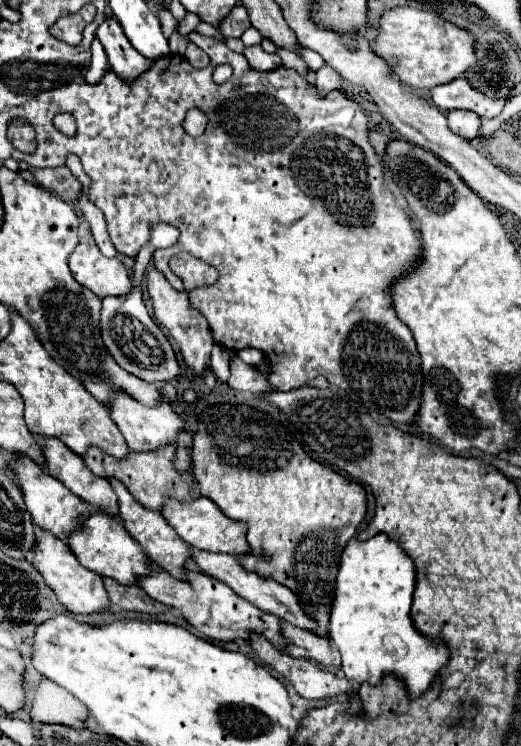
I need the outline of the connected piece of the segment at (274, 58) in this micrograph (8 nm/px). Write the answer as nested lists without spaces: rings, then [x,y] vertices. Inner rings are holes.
[[[260,44],[246,47],[243,55],[247,58],[250,66],[257,72],[267,72],[275,70],[281,66],[281,58],[276,53],[266,53]]]

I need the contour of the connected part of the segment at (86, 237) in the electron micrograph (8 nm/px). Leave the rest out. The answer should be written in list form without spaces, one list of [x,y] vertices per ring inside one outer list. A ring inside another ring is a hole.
[[[85,220],[79,222],[79,244],[69,256],[69,268],[75,280],[99,298],[125,296],[133,288],[125,266],[99,252]]]

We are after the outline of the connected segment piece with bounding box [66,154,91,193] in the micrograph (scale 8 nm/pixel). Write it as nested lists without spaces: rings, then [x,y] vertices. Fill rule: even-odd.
[[[75,154],[68,155],[66,166],[71,170],[74,176],[82,183],[83,192],[87,193],[91,184],[89,176],[83,170],[80,159]]]

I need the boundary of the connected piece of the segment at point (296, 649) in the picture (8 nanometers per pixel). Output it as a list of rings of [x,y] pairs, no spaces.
[[[281,620],[281,624],[283,624],[283,636],[287,636],[285,652],[289,656],[315,660],[323,666],[341,666],[341,656],[333,648],[329,638],[317,636],[313,632],[303,632],[301,628],[285,624],[283,620]]]

